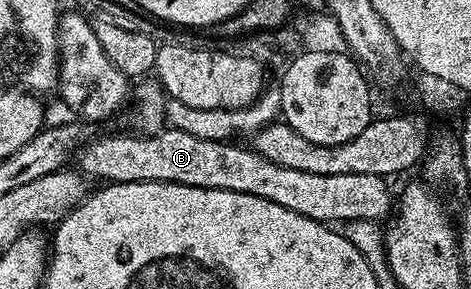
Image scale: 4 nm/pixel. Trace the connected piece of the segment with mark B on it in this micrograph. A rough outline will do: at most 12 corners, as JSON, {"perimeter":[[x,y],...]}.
{"perimeter":[[170,127],[78,150],[103,183],[257,195],[324,223],[393,213],[377,175],[313,175]]}

